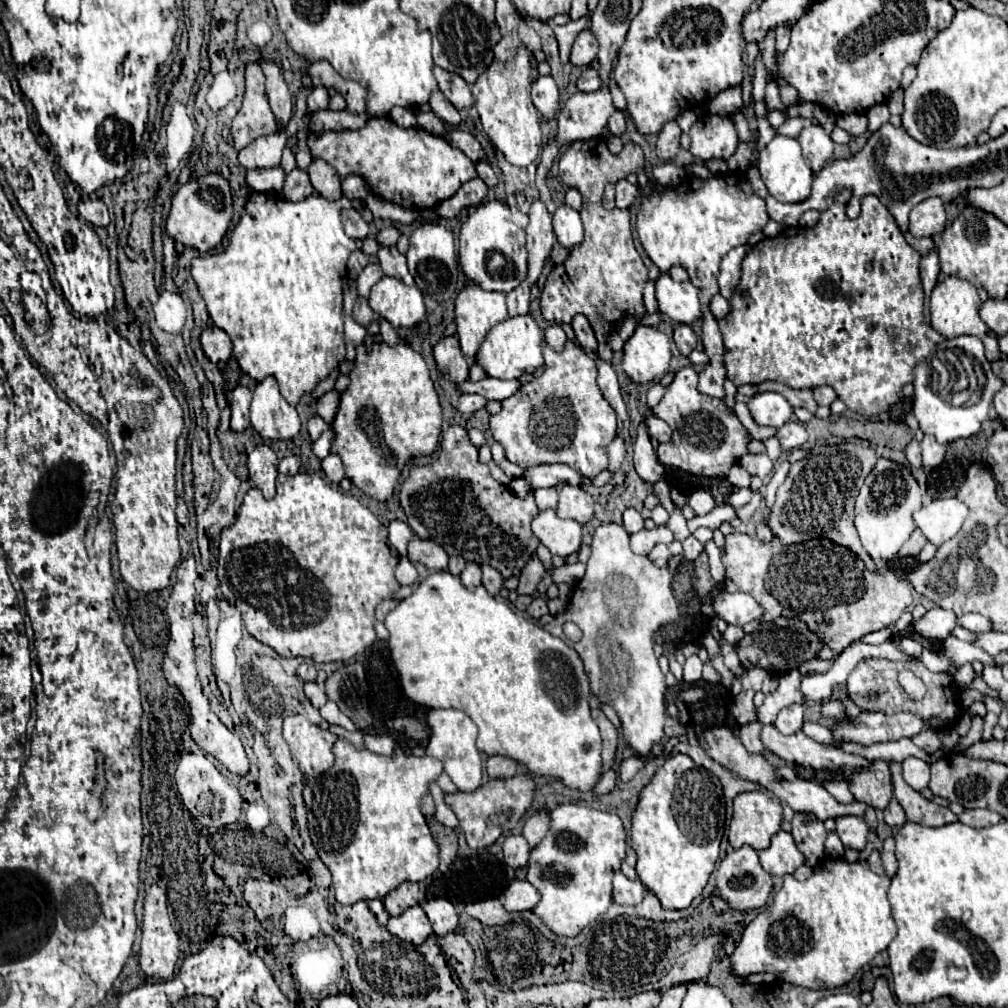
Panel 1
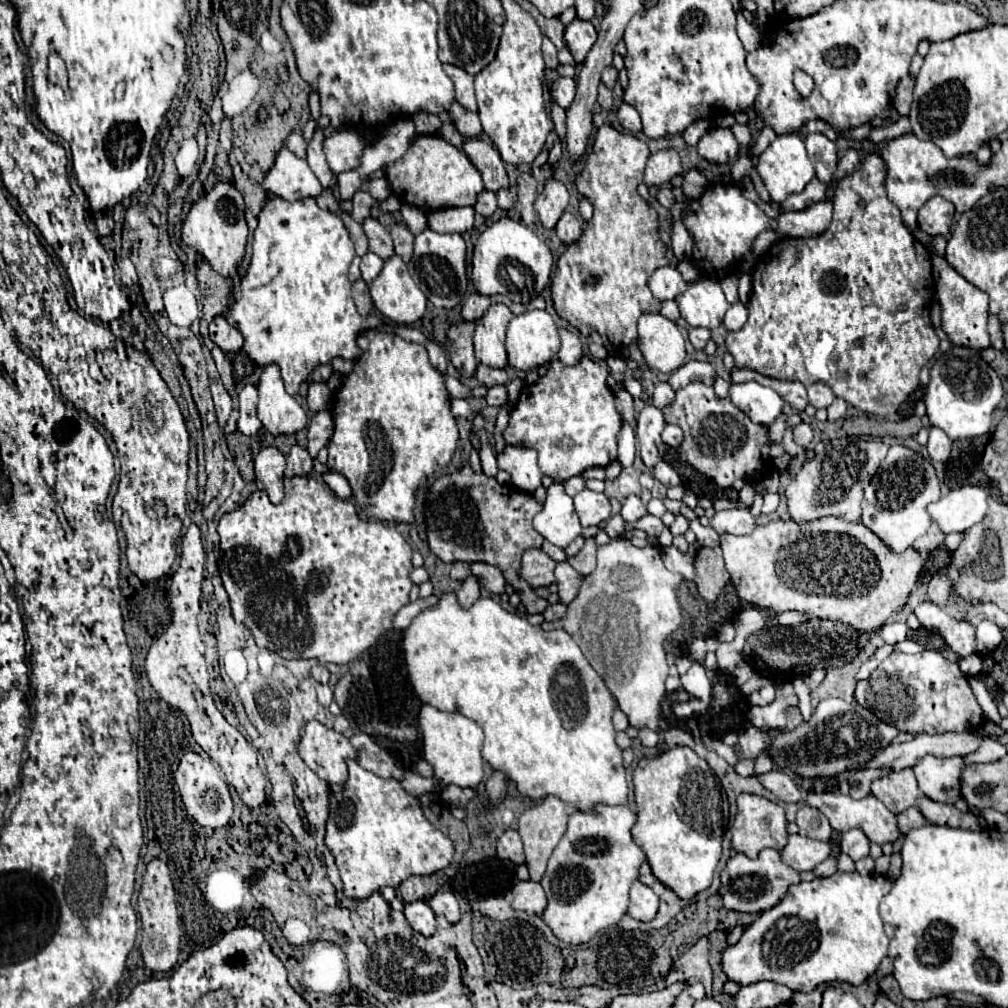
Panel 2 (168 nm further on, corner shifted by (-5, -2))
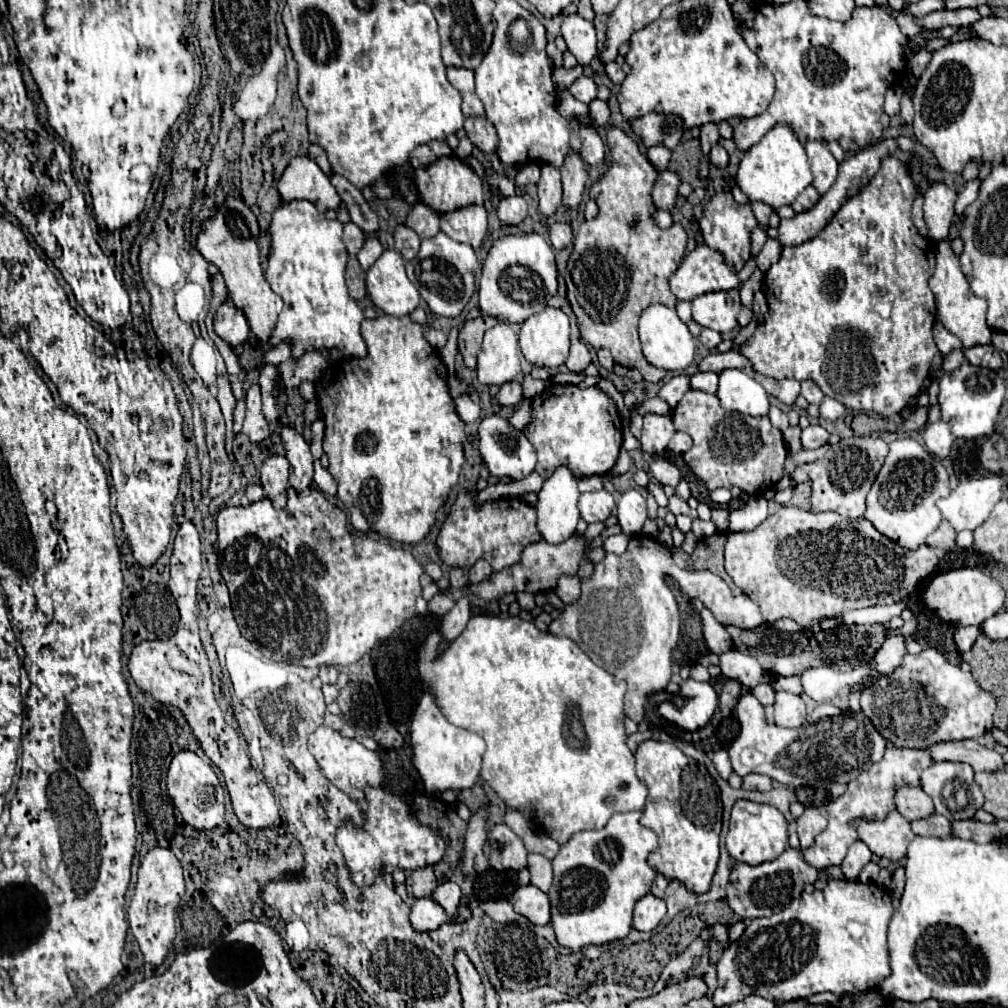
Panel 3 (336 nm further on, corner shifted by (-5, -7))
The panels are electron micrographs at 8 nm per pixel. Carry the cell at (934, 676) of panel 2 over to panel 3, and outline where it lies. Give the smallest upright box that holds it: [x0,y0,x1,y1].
[861,648,995,748]

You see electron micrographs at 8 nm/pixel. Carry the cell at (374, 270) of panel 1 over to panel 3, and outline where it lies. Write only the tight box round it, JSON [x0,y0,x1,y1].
[357,238,383,270]

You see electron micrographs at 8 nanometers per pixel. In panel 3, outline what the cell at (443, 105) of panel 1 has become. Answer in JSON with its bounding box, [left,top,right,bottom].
[463,116,497,152]

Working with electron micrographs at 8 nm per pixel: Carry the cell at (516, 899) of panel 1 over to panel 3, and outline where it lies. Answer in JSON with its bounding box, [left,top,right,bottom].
[511,884,551,926]

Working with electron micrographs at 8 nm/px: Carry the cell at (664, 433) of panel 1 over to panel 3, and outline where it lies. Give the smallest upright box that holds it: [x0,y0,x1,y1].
[667,432,693,454]

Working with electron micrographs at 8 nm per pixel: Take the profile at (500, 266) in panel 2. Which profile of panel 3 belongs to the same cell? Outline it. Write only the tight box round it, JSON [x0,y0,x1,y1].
[479,232,557,324]

